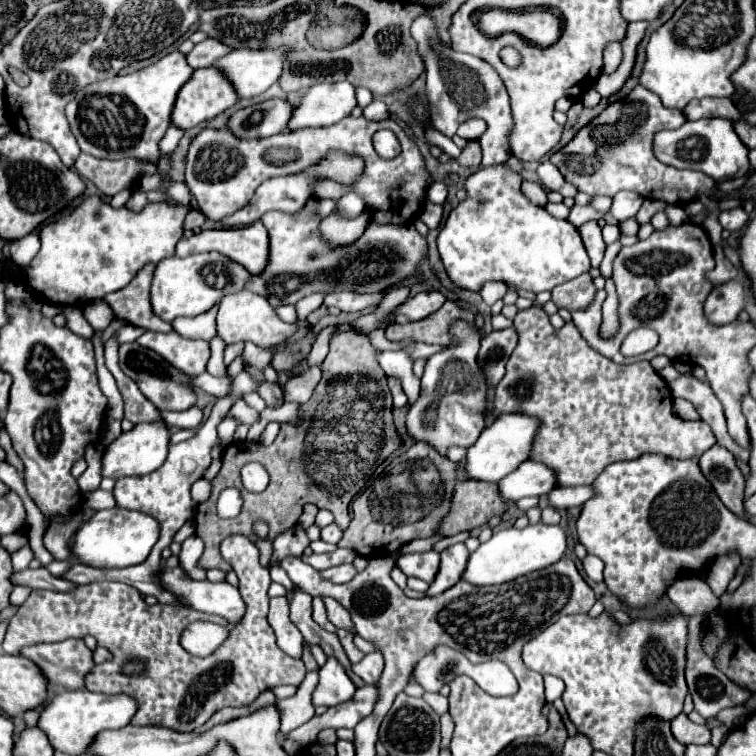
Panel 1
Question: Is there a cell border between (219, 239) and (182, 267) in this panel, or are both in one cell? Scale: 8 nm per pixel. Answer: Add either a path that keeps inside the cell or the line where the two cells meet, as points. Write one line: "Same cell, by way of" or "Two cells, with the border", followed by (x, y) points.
Two cells, with the border (175, 255), (186, 257), (197, 253), (220, 252), (220, 254), (225, 254), (234, 262), (239, 262), (253, 275)

